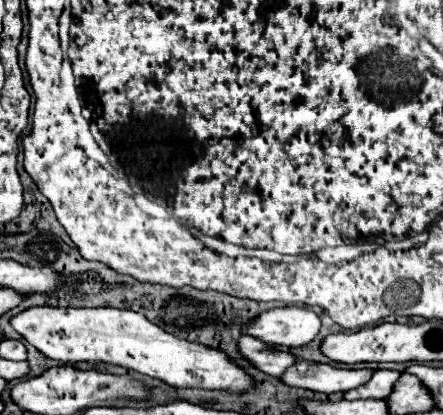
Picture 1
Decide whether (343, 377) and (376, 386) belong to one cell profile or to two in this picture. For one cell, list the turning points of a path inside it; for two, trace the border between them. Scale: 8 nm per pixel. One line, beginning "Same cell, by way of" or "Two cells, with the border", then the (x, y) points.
Two cells, with the border (344, 393), (348, 392), (348, 390), (358, 388), (358, 386), (361, 386), (363, 383), (366, 383), (370, 379), (371, 373), (373, 371)

